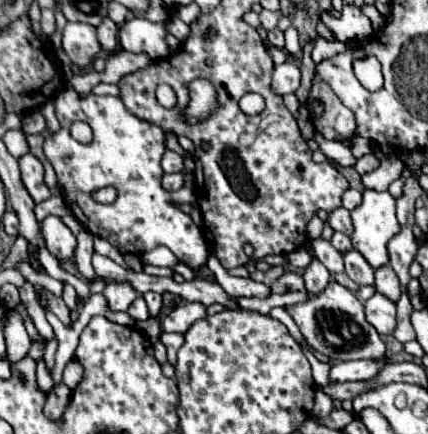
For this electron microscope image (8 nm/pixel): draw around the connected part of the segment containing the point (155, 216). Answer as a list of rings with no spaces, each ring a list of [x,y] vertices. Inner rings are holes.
[[[68,83],[52,98],[52,104],[54,104],[56,116],[60,120],[60,130],[50,134],[44,140],[44,154],[56,170],[58,188],[60,188],[66,204],[70,206],[74,216],[82,218],[78,222],[86,230],[90,230],[94,236],[106,238],[114,248],[122,250],[122,254],[126,254],[126,252],[144,254],[156,246],[166,246],[176,254],[176,258],[180,262],[184,262],[192,270],[200,270],[208,260],[208,242],[204,240],[202,230],[192,222],[190,214],[186,214],[178,208],[178,204],[182,204],[182,202],[192,202],[194,194],[190,198],[190,196],[186,196],[186,190],[184,192],[180,190],[180,196],[172,196],[160,184],[160,178],[164,174],[162,166],[160,166],[160,158],[166,150],[164,148],[164,130],[156,124],[148,124],[148,122],[140,120],[138,116],[132,116],[124,108],[124,102],[118,96],[80,96]],[[74,122],[90,124],[90,128],[94,132],[94,140],[90,144],[80,144],[70,136],[70,126]],[[90,186],[116,186],[118,188],[116,202],[110,206],[96,204],[90,198]]]

